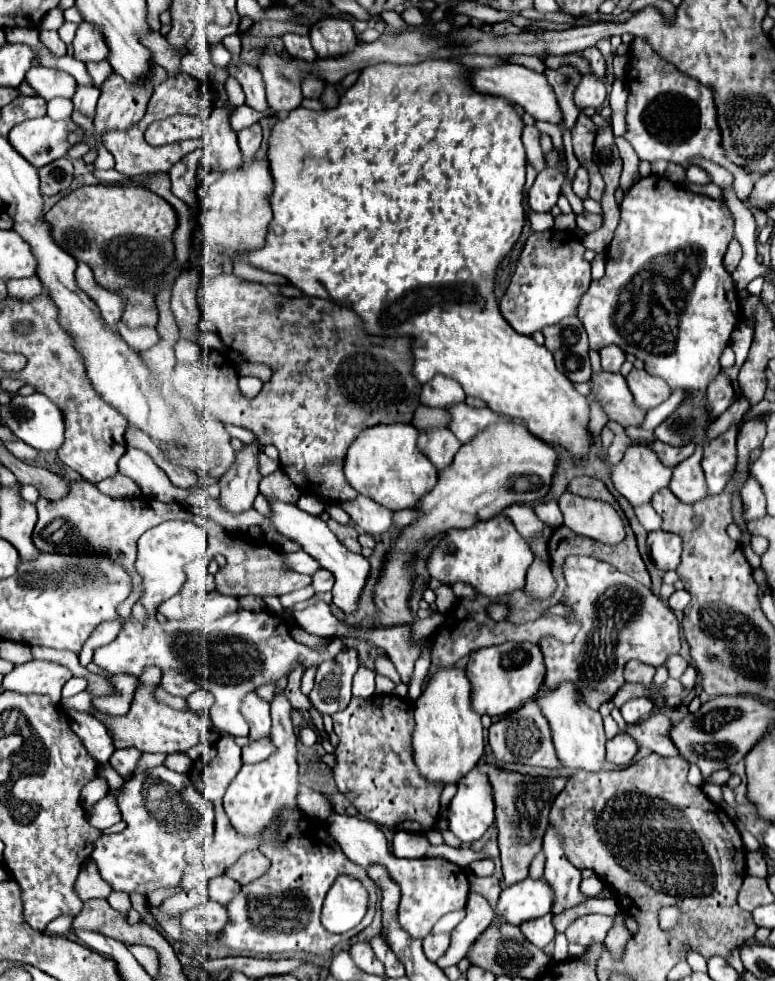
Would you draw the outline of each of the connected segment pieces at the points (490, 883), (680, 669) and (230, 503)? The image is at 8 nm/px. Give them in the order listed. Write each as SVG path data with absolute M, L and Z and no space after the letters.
M474 874L468 876L468 880L470 880L470 890L482 894L482 896L490 902L490 906L496 910L498 896L500 896L500 892L502 892L502 888L500 888L500 880L498 880L496 876L478 878L478 876L474 876Z
M674 654L672 658L668 658L666 660L666 664L664 666L668 666L668 672L670 672L670 678L680 678L682 674L684 674L684 670L686 670L686 660L682 658L682 656L678 656L678 654Z
M244 446L236 452L234 466L218 480L220 484L220 506L230 514L242 514L252 508L258 496L258 482L262 480L258 472L260 446Z

